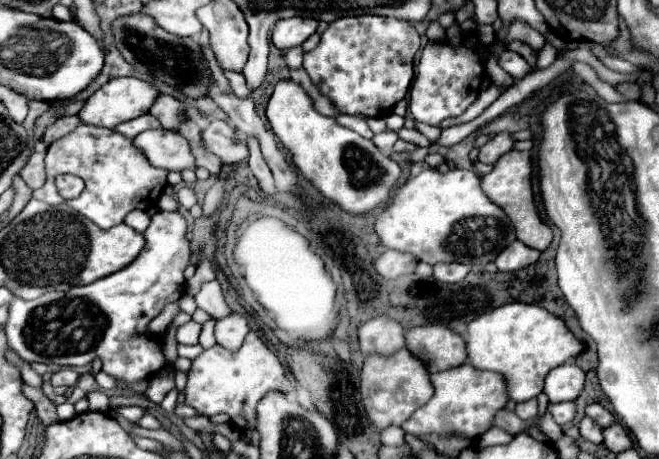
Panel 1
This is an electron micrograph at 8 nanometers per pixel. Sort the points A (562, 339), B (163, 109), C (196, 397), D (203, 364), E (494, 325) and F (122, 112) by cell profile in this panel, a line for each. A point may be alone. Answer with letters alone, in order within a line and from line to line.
A E
B
C D
F

